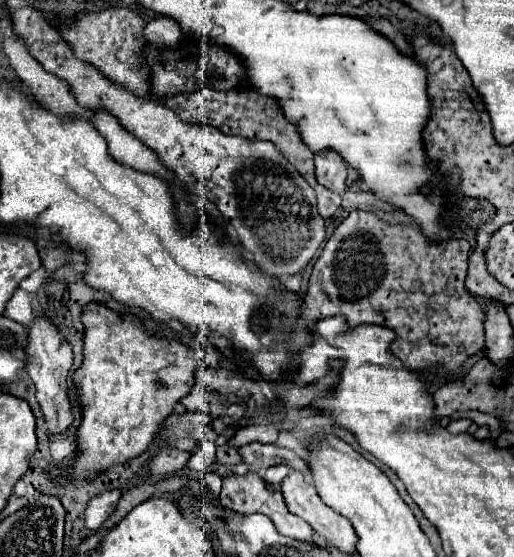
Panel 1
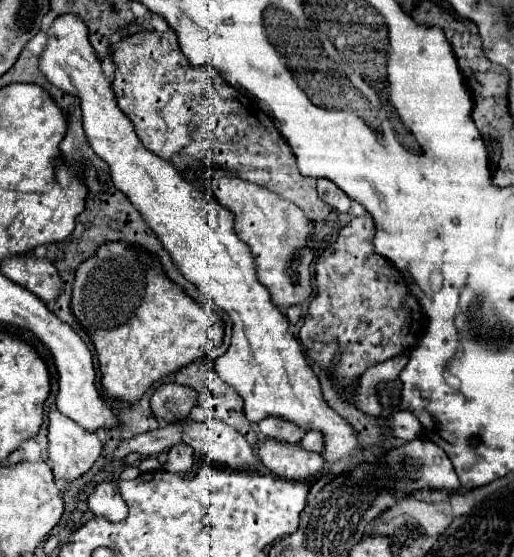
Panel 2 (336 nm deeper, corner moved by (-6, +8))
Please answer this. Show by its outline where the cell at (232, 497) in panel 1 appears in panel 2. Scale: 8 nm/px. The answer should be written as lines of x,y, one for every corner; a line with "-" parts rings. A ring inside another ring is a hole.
188,420
182,440
188,446
192,446
195,452
208,457
214,463
228,464
240,470
252,470
260,462
246,438
238,430
220,420

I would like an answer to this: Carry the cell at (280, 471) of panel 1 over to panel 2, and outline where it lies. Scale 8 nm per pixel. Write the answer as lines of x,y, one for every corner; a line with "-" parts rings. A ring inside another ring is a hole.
308,432
298,446
308,452
322,452
322,436
318,436
318,432

